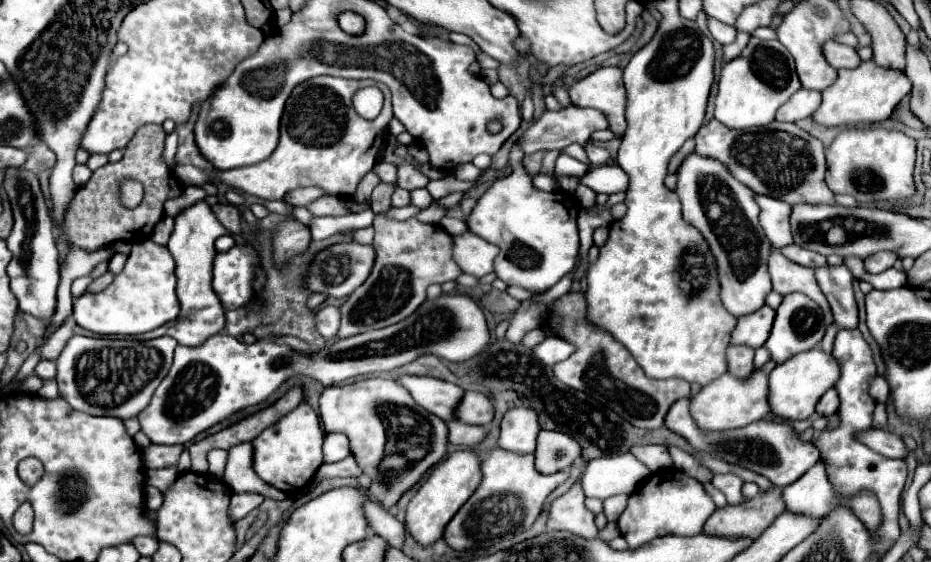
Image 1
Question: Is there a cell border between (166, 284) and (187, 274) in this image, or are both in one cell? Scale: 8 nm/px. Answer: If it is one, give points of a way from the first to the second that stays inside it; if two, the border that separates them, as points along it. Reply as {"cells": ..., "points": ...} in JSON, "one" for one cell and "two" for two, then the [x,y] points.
{"cells":"two","points":[[150,331],[173,321],[181,311],[181,305],[176,293],[176,262],[167,246]]}

